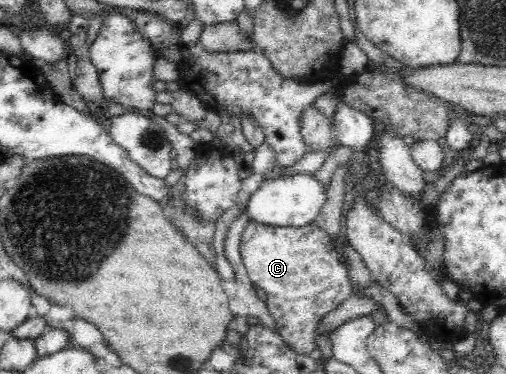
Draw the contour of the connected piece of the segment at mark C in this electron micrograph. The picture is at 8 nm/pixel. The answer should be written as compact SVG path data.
M249 220L241 236L241 257L248 276L256 288L267 294L267 307L278 327L278 333L299 355L309 356L315 350L315 340L319 336L318 325L327 313L341 307L353 292L347 270L342 266L332 246L332 238L313 222L303 227L289 229L270 226Z

